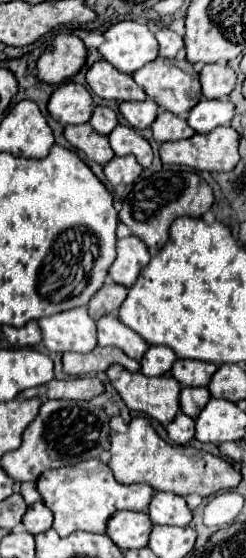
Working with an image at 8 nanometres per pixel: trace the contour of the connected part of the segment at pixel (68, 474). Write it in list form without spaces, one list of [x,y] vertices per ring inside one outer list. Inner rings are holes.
[[[98,459],[76,463],[74,467],[60,467],[44,471],[36,487],[44,497],[44,503],[54,513],[54,529],[58,535],[66,537],[74,531],[90,531],[90,533],[104,533],[106,521],[120,509],[130,511],[146,511],[152,499],[152,487],[146,483],[138,485],[120,485],[106,463]]]

